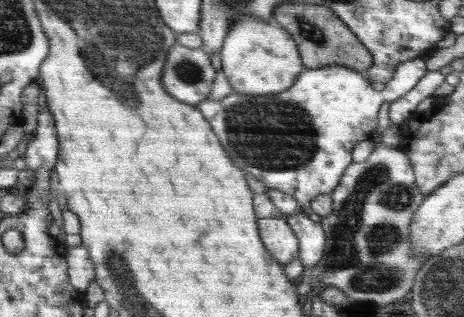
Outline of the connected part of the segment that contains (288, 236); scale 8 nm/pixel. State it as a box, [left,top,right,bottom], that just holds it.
[261,218,299,265]

